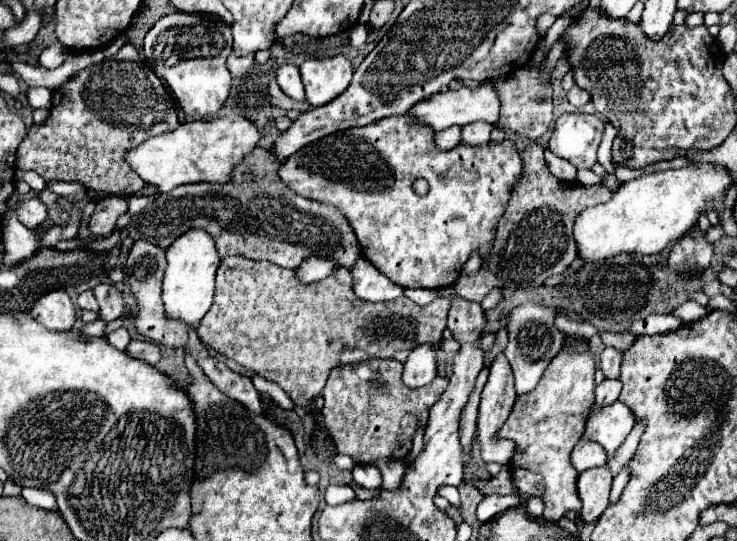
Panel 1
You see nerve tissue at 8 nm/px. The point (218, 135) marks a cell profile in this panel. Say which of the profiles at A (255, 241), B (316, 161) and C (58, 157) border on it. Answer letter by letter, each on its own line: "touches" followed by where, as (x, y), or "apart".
A: touches (212, 182)
B: apart
C: touches (138, 144)

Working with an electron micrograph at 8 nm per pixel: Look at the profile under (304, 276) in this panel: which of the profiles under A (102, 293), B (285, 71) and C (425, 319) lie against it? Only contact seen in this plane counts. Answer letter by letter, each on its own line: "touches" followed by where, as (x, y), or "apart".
A: apart
B: apart
C: touches (313, 283)

